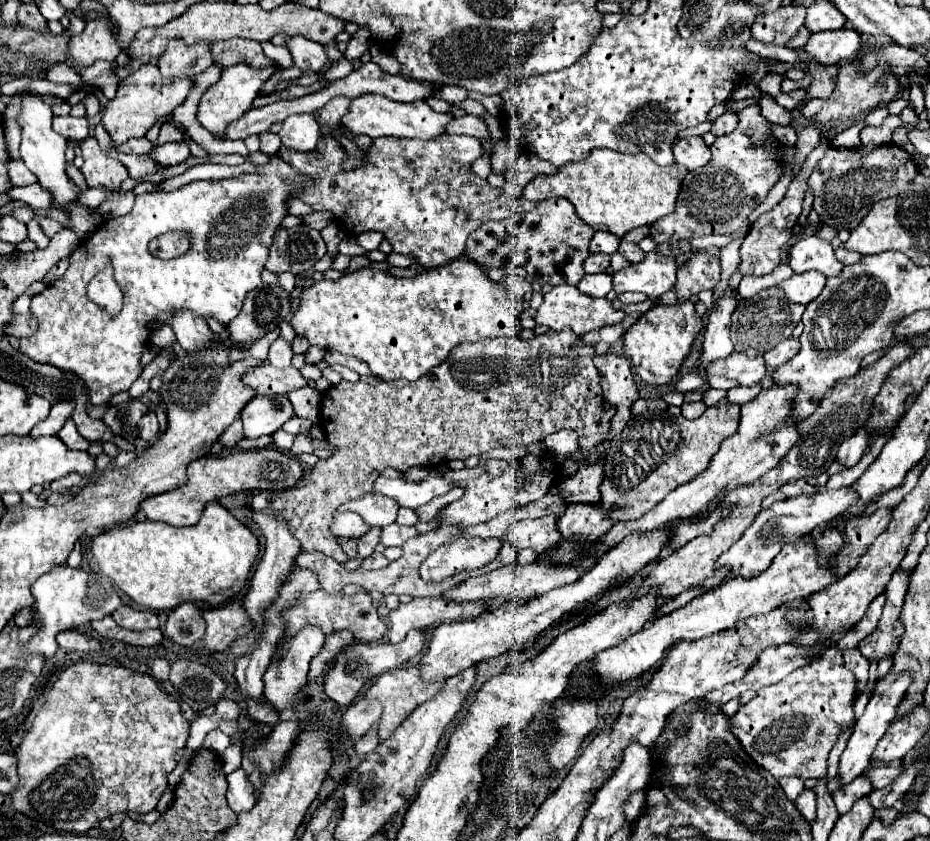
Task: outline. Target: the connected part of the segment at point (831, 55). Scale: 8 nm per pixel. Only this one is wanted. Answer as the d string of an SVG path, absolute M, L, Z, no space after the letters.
M841 28L833 32L811 34L805 52L813 54L819 64L831 66L851 60L853 56L857 56L861 46L863 46L863 36L857 30Z

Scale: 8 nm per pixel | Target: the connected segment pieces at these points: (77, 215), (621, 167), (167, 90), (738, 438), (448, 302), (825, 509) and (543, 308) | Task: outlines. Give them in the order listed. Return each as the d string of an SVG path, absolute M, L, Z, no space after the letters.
M25 94L23 96L23 112L19 116L19 122L23 126L23 142L21 142L21 158L27 164L27 168L37 176L37 182L41 188L45 188L51 194L51 204L63 210L69 216L69 228L79 234L79 238L89 238L101 224L101 218L93 214L93 208L87 208L79 204L79 186L71 182L71 178L65 172L65 148L67 148L67 138L55 134L51 130L51 120L53 112L49 104L41 102L39 94Z
M595 148L585 160L565 164L557 174L531 180L525 186L523 198L533 202L553 196L567 198L575 206L577 216L589 226L623 238L633 228L651 226L659 218L671 214L685 174L685 166L657 166L647 154L621 154L607 148Z
M145 64L137 72L129 74L119 84L117 96L113 100L109 100L105 110L101 112L101 124L103 124L103 128L107 130L107 134L111 138L109 150L115 150L119 144L127 142L129 138L145 136L147 130L155 124L155 120L159 116L171 114L179 104L183 104L183 100L187 98L191 86L193 86L193 82L189 78L183 78L183 80L177 78L167 86L163 76L159 74L159 68L151 66L151 64Z
M773 386L769 390L761 390L761 394L741 406L741 422L737 428L737 434L727 438L715 458L709 462L707 470L699 474L699 478L675 488L667 494L667 498L657 504L651 512L641 516L639 520L631 522L617 522L605 536L599 538L599 542L605 542L609 546L617 546L625 536L629 536L635 530L653 530L665 522L671 522L675 518L687 518L693 512L707 510L707 504L713 502L715 496L725 496L727 492L735 490L741 484L751 484L757 478L761 478L767 470L771 470L787 452L789 448L799 440L799 434L795 430L795 424L789 428L777 428L789 414L791 414L791 402L795 398L795 386Z
M469 258L451 260L447 266L437 266L421 272L415 278L397 278L377 268L363 268L353 274L341 276L339 280L319 280L301 294L301 308L291 318L291 326L299 336L305 336L311 344L325 350L337 350L347 356L355 356L371 368L373 376L381 380L417 380L431 368L447 360L451 350L461 342L477 342L483 338L513 338L515 336L515 357L519 355L519 334L521 334L521 312L525 292L531 284L509 274L507 282L491 282L487 272Z
M853 488L819 490L815 496L797 496L797 498L787 498L783 502L775 502L767 510L761 510L755 522L745 530L745 534L727 552L719 556L717 568L727 568L733 576L739 578L755 578L755 574L763 572L773 562L783 544L799 540L805 534L809 534L817 524L841 516L855 502L857 494L853 492Z
M561 284L561 286L555 286L551 292L545 294L545 300L543 304L539 306L537 314L535 314L535 322L537 324L545 324L549 326L551 330L573 330L577 336L581 334L587 334L591 330L599 330L603 326L611 326L611 324L617 324L625 318L625 312L623 310L615 310L613 308L613 302L609 302L607 298L591 298L591 296L585 296L577 290L577 286L569 286L569 284Z

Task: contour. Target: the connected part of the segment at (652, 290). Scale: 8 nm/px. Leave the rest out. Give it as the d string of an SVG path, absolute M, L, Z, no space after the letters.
M657 250L649 252L643 262L623 268L613 274L613 290L621 292L643 292L649 298L657 298L673 288L675 284L675 258L663 256Z

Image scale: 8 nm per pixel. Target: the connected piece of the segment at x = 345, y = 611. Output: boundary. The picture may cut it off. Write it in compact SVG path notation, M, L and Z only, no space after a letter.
M317 590L317 592L311 592L311 594L305 594L303 600L285 612L285 618L287 618L287 630L285 634L295 634L301 626L305 624L313 624L313 626L319 626L325 634L331 634L333 630L345 630L349 628L355 636L357 642L379 642L385 638L387 634L387 626L385 622L379 618L377 614L377 608L373 606L373 598L369 592L359 592L359 594L343 594L343 592L337 592L337 594L329 594L325 590Z

